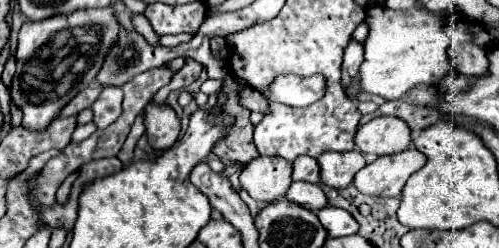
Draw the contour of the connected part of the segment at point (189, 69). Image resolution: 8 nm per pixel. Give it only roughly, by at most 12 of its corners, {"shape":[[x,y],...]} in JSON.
{"shape":[[186,57],[183,68],[169,85],[162,87],[153,102],[181,90],[199,78],[202,64]]}

